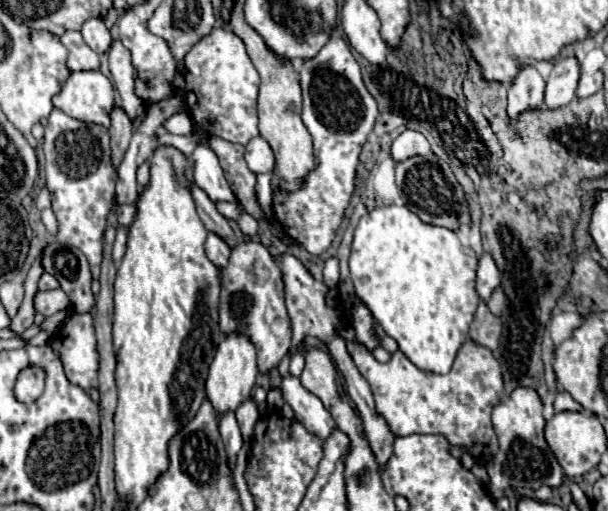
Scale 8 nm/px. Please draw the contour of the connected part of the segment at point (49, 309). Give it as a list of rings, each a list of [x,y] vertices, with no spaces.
[[[61,288],[35,294],[35,310],[41,312],[43,316],[53,316],[59,310],[67,310],[67,306],[69,306],[69,298]]]

